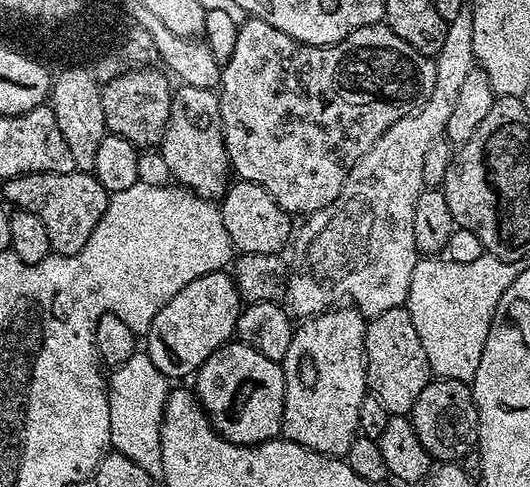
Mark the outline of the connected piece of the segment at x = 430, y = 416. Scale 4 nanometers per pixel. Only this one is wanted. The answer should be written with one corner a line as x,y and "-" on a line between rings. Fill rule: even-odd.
445,377
429,381
426,387
422,387
422,395
414,401
410,420
414,435
418,435
418,443
422,443
428,456
437,462
459,462
477,448
480,439
478,407
474,403
472,386
467,381

